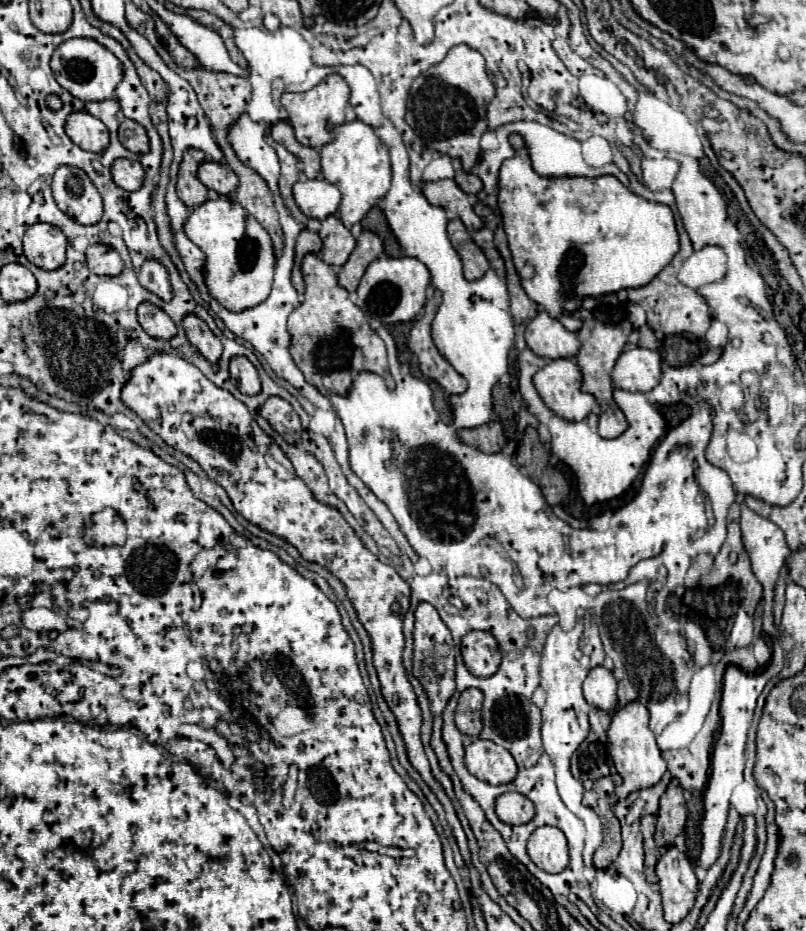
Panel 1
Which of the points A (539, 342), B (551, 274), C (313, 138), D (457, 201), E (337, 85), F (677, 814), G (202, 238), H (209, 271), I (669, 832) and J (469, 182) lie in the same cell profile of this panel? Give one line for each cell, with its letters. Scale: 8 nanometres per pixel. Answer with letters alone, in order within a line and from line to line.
A
B
C E
D
F I
G H
J

